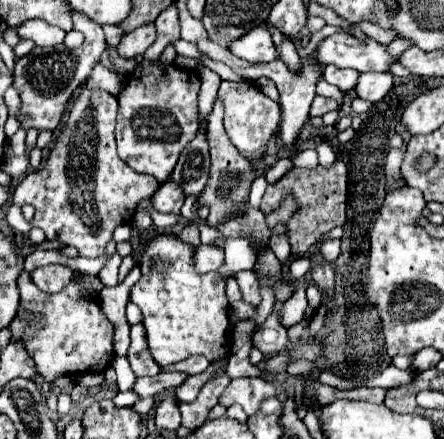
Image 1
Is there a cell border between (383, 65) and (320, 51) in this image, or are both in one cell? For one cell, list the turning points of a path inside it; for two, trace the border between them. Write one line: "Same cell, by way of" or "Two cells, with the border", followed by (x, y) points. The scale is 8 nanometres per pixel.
Same cell, by way of (360, 61)

